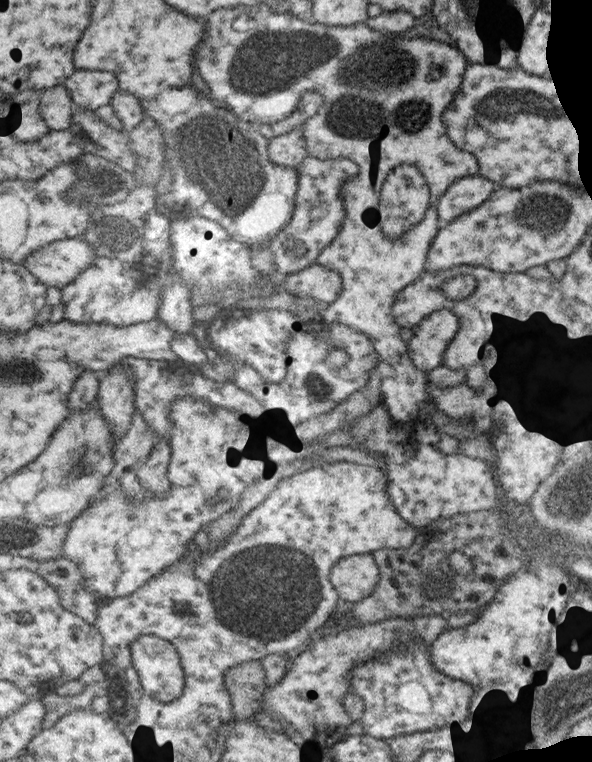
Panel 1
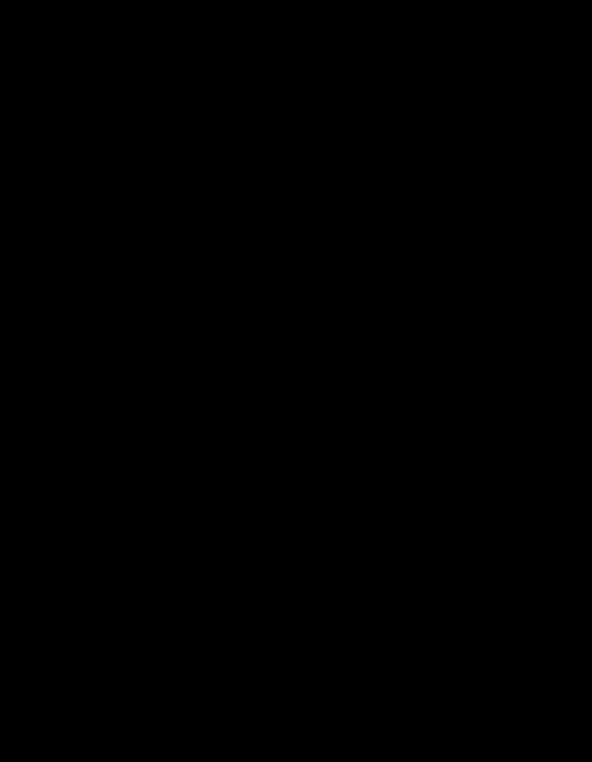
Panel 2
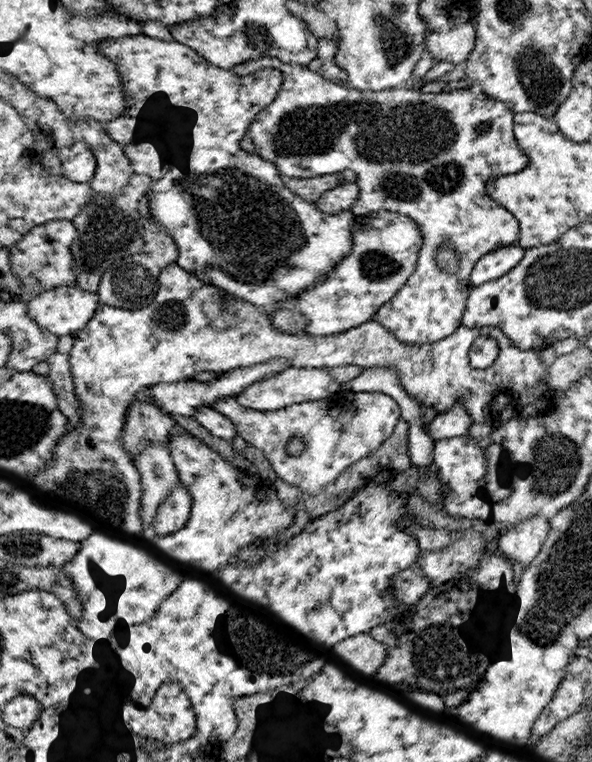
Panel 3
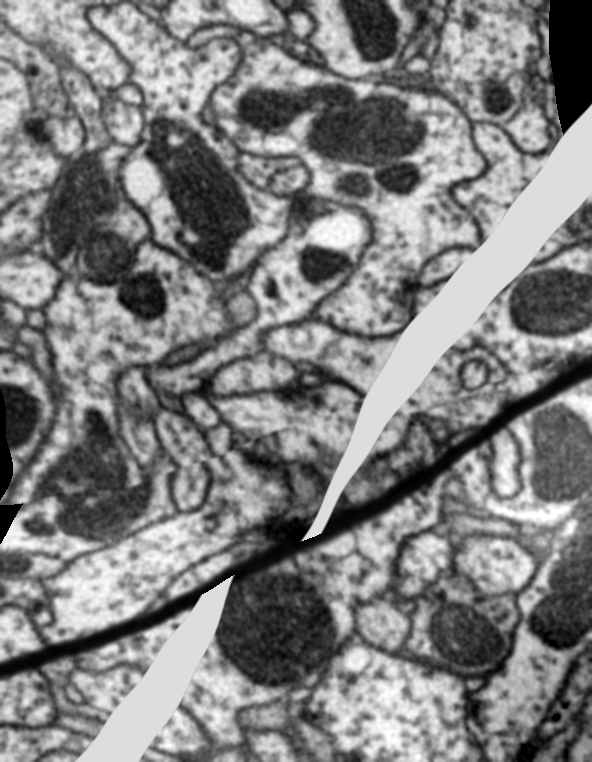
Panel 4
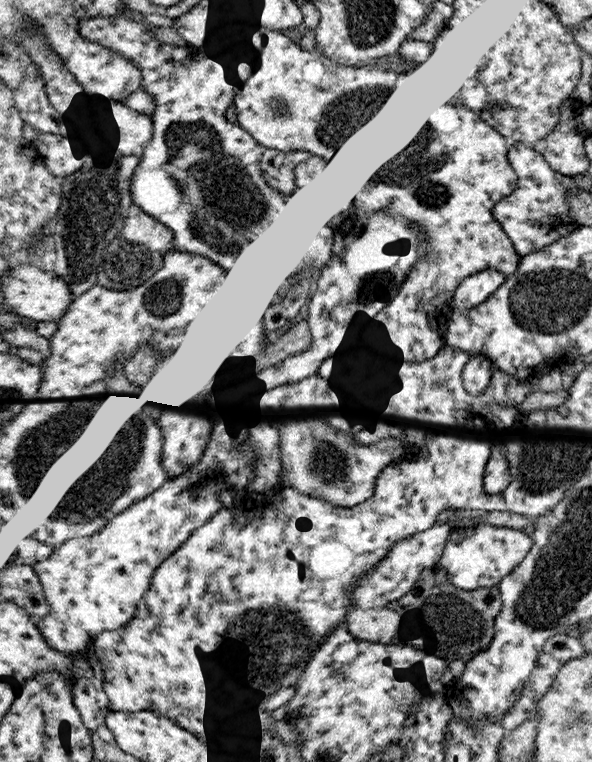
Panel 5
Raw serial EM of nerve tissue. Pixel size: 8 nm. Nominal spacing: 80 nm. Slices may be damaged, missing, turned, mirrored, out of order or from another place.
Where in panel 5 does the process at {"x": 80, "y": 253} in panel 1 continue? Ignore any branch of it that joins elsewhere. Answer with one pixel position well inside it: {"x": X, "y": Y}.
{"x": 46, "y": 298}

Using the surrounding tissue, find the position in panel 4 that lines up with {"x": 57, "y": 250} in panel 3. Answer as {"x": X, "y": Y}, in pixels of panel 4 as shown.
{"x": 33, "y": 219}

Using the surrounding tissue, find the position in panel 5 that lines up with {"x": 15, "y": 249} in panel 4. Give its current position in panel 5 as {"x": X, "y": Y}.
{"x": 31, "y": 272}

